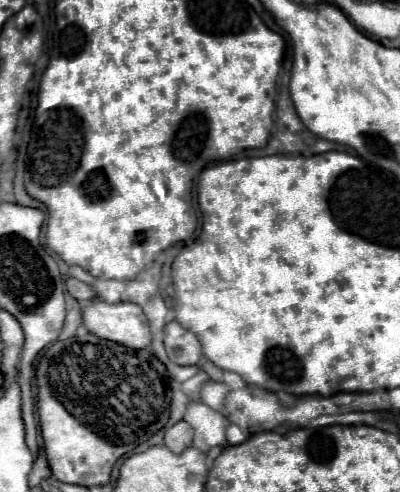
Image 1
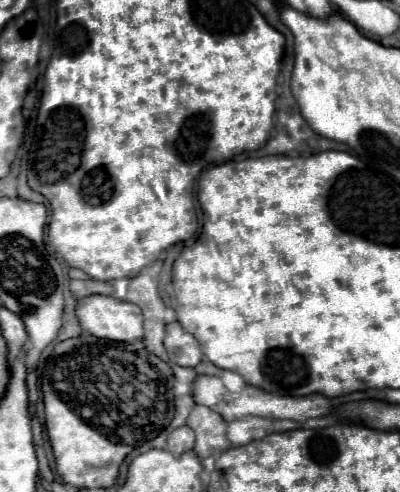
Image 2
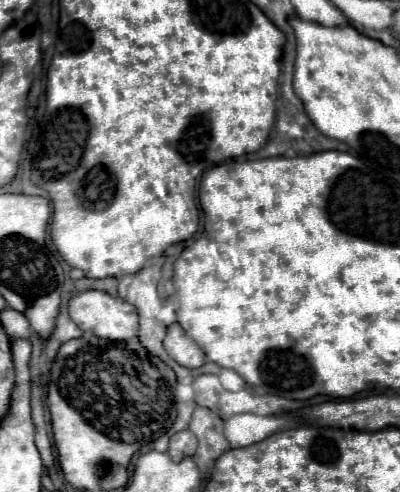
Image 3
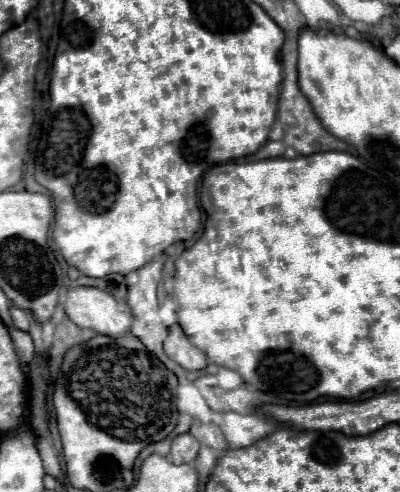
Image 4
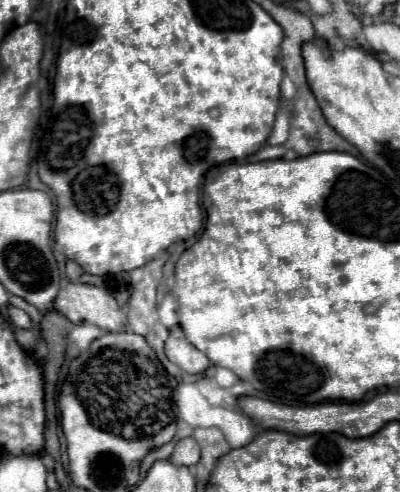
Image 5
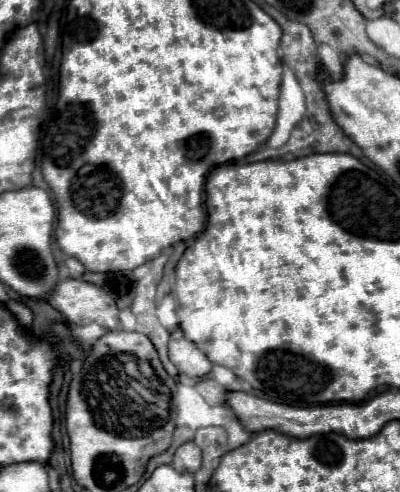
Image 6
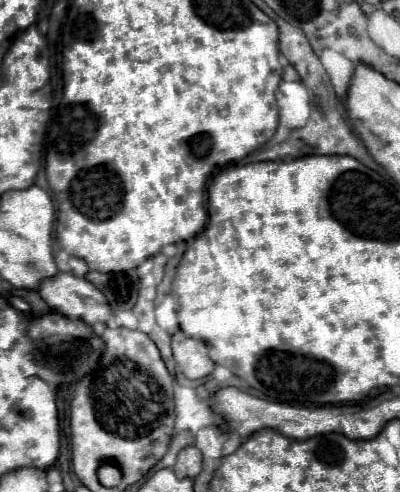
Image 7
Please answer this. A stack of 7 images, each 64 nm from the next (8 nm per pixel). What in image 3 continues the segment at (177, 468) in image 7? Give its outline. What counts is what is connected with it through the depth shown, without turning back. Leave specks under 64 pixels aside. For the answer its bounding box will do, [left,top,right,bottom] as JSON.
[168,430,198,462]

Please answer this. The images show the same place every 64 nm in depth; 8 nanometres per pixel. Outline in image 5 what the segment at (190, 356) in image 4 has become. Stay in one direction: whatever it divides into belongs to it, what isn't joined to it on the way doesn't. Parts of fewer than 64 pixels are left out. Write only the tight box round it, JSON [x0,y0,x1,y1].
[166,324,210,374]

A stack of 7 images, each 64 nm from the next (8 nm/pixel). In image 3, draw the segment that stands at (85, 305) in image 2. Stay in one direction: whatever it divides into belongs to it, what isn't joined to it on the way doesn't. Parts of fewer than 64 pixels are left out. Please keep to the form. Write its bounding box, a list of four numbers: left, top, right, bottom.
[68,290,138,340]

